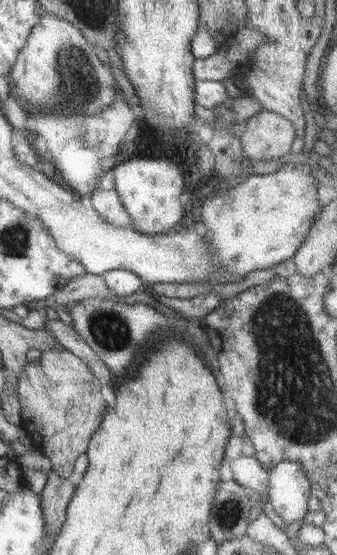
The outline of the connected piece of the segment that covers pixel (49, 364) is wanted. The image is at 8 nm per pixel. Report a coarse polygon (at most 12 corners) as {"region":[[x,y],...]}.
{"region":[[52,347],[16,383],[20,427],[71,478],[106,415],[100,379]]}

